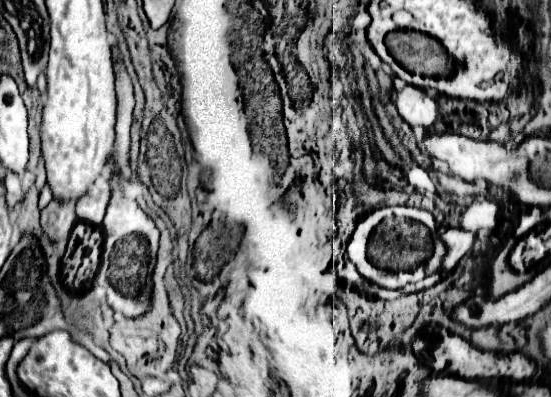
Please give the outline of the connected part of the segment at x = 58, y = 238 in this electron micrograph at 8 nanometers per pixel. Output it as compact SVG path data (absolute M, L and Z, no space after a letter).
M49 202L47 208L41 210L41 228L43 234L53 242L53 244L63 244L69 240L71 230L75 226L75 204L57 204Z

